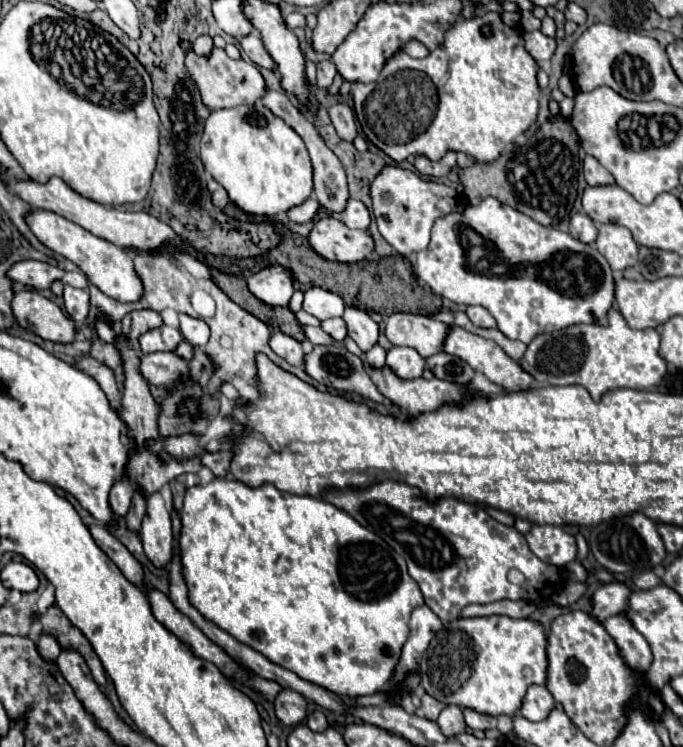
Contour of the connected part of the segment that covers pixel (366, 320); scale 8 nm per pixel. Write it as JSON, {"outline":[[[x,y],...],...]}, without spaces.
{"outline":[[[347,306],[343,312],[343,320],[347,324],[349,336],[357,342],[357,346],[367,352],[377,344],[379,326],[371,320],[371,316],[365,310],[359,310],[355,306]]]}

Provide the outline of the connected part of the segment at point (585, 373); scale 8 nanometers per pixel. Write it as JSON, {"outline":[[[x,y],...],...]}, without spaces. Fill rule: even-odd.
{"outline":[[[617,308],[609,312],[609,326],[575,324],[565,330],[535,336],[519,360],[519,366],[541,386],[579,384],[591,392],[595,402],[599,402],[605,392],[617,388],[653,390],[667,372],[667,364],[659,356],[657,330],[631,330]]]}

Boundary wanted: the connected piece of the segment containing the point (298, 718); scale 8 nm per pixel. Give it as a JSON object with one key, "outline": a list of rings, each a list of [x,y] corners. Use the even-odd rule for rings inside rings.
{"outline":[[[283,688],[275,696],[275,714],[285,726],[297,726],[305,720],[307,700],[299,692],[291,688]]]}

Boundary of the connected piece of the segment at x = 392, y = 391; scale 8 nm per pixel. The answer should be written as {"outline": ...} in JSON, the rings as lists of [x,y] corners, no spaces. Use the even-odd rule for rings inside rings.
{"outline":[[[367,364],[365,370],[369,378],[375,382],[375,386],[379,388],[379,392],[385,398],[389,398],[393,404],[397,404],[401,412],[407,412],[407,416],[431,412],[431,410],[437,410],[445,402],[455,404],[463,396],[467,396],[467,392],[461,386],[447,384],[439,378],[403,380],[389,366],[373,368]]]}

